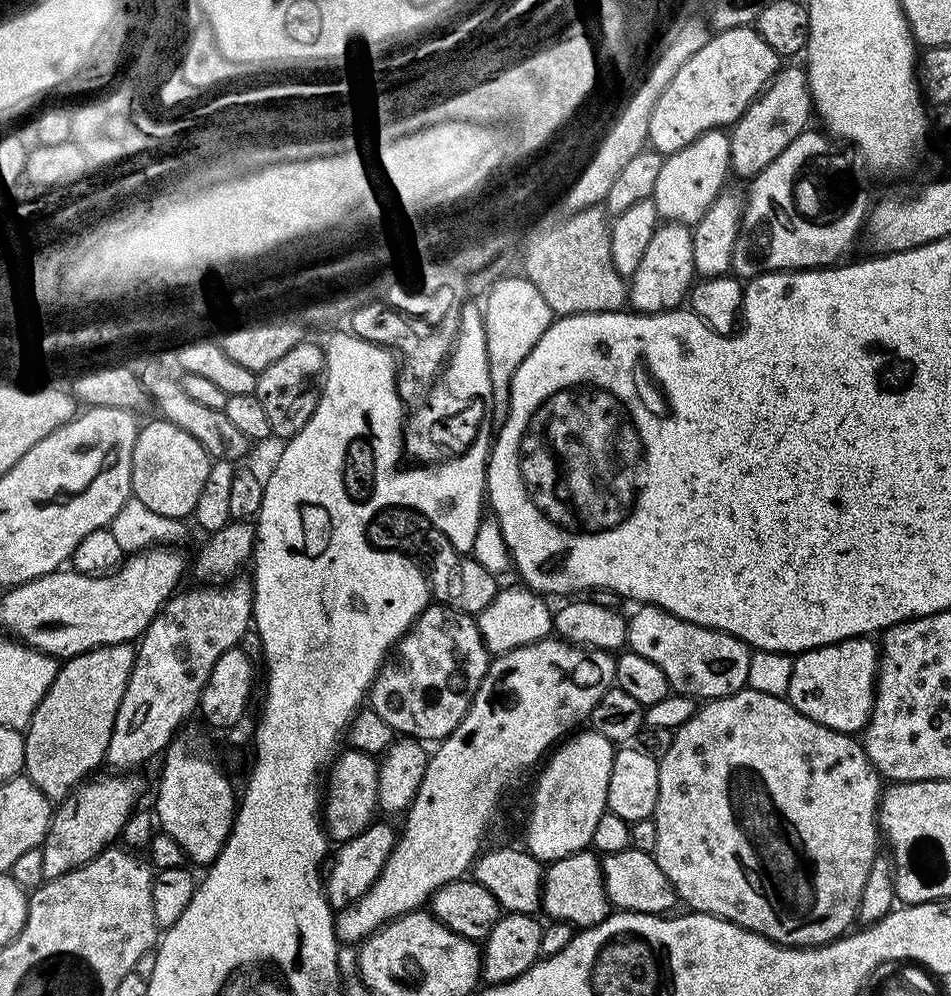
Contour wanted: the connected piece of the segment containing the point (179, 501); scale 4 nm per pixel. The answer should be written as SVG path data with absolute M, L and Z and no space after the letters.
M156 418L153 424L139 429L134 442L134 458L132 459L132 496L140 499L157 514L166 518L184 520L191 517L196 510L198 494L202 494L202 486L206 486L206 474L210 474L212 460L186 434L186 430L178 430L169 420Z

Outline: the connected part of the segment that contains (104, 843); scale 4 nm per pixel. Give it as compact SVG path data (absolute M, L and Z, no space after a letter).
M138 774L110 775L97 775L85 780L71 796L55 805L42 845L42 874L45 880L53 880L80 868L121 839L126 822L139 805L144 782L136 776Z

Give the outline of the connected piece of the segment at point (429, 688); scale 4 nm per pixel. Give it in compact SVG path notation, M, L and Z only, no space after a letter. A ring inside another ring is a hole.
M443 602L429 603L424 609L424 613L413 622L412 627L408 629L408 633L401 636L394 651L385 659L380 672L376 675L376 681L370 689L370 708L376 712L377 716L389 724L393 733L399 734L404 738L411 738L421 742L439 742L444 740L458 726L458 722L462 722L462 718L466 714L466 710L470 706L470 702L474 698L474 694L478 690L478 686L482 682L482 678L488 672L490 663L490 653L488 647L482 642L482 634L478 630L475 619L469 613L460 612L457 608L450 608Z

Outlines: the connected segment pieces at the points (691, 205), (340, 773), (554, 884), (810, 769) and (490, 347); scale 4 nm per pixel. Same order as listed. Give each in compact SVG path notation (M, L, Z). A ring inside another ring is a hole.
M727 131L707 132L690 146L664 156L662 171L650 199L657 208L659 219L674 224L695 226L721 193L725 191L724 179L730 176L730 135Z
M341 751L335 757L326 776L326 828L336 842L349 840L371 828L374 823L372 815L378 812L380 766L377 757L370 753L347 751Z
M585 850L549 863L544 870L544 889L540 895L540 907L549 921L563 920L577 929L598 926L613 911L608 901L601 857L595 851Z
M746 686L740 692L723 696L717 700L709 700L703 706L697 707L696 713L681 728L675 729L670 750L666 750L666 754L659 757L658 763L660 766L660 773L658 774L658 802L656 803L656 811L654 813L654 819L658 826L658 846L654 855L658 866L662 870L662 874L666 874L670 886L676 891L677 901L681 905L685 904L685 909L694 912L704 912L707 916L717 916L723 920L728 920L731 924L736 924L740 928L748 928L752 932L764 936L767 940L773 940L775 944L786 944L790 948L814 948L821 944L831 944L832 941L838 940L845 935L853 927L853 925L851 926L852 923L854 925L857 923L860 903L862 902L862 890L866 886L866 878L870 874L870 866L878 855L876 836L878 840L878 813L882 795L882 777L876 771L876 767L870 762L863 743L855 735L839 732L838 730L830 730L826 726L806 718L806 714L794 710L794 706L785 697L775 696L774 694L762 694L758 690Z
M508 274L497 280L486 293L482 311L492 383L492 403L504 406L508 402L508 385L511 384L518 366L522 366L526 354L534 350L538 338L546 334L546 330L552 325L554 315L537 287L520 274L518 276Z

